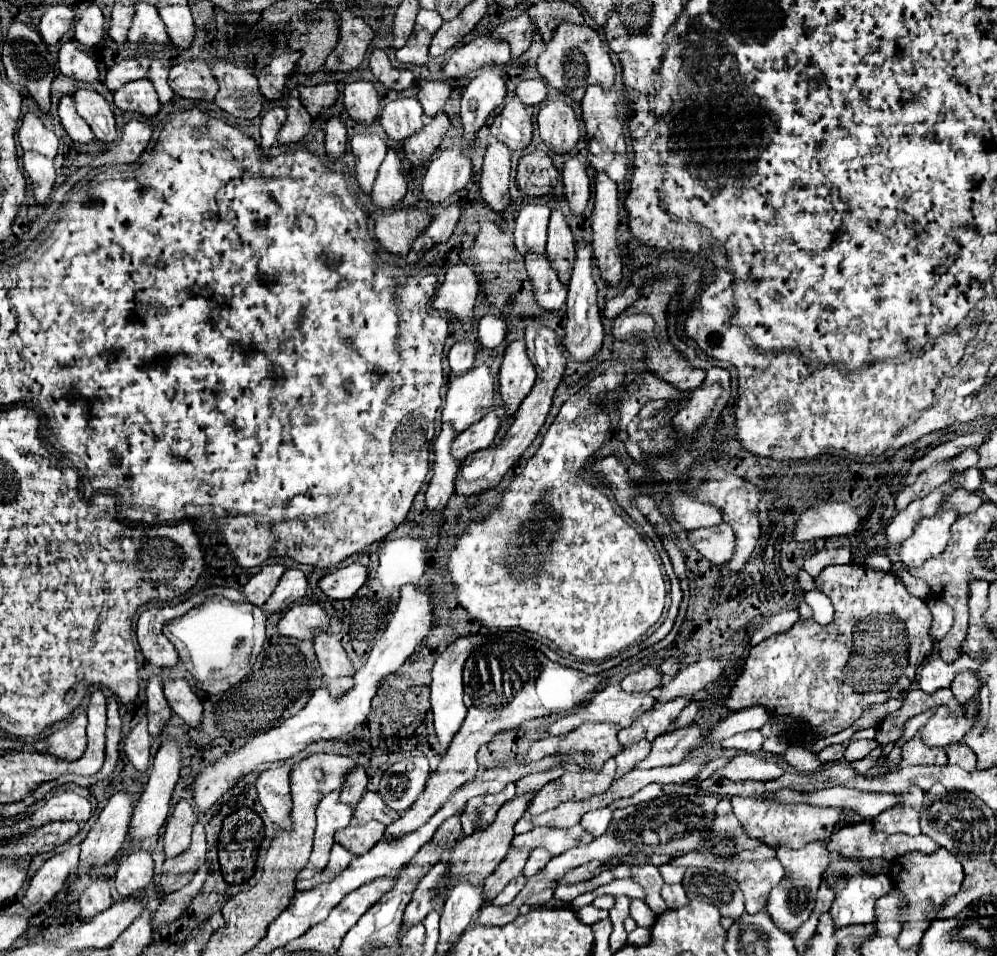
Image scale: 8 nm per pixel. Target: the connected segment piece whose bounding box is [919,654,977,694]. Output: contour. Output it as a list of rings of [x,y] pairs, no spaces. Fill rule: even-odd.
[[[959,656],[953,664],[945,664],[941,658],[931,658],[921,666],[919,672],[919,688],[925,694],[933,694],[939,688],[949,688],[955,674],[961,670],[977,668],[977,660],[969,660],[969,656]]]

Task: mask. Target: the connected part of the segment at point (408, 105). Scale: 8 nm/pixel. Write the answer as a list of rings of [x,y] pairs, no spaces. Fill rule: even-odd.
[[[399,96],[385,104],[381,124],[393,142],[403,142],[409,134],[423,128],[423,108],[413,96]]]

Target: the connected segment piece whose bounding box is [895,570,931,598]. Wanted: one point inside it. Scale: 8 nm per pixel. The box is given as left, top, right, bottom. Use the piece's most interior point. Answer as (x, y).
(915, 586)

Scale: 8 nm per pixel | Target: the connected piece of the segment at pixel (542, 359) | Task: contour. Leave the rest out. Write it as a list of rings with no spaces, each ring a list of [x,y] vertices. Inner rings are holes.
[[[533,316],[525,318],[525,340],[527,340],[527,354],[529,354],[529,358],[531,358],[531,362],[535,364],[535,370],[537,370],[535,386],[531,388],[531,392],[525,396],[519,410],[515,412],[515,422],[509,428],[507,436],[497,446],[477,450],[477,452],[473,452],[471,456],[467,456],[463,460],[461,470],[457,474],[457,494],[471,496],[471,494],[479,494],[487,488],[497,486],[501,482],[503,474],[521,458],[525,448],[535,440],[537,432],[545,424],[545,418],[551,410],[551,398],[553,398],[555,388],[559,386],[561,376],[565,372],[567,358],[563,354],[563,348],[561,348],[561,342],[559,342],[557,334],[551,328],[547,328],[541,322],[541,318],[533,318]]]

